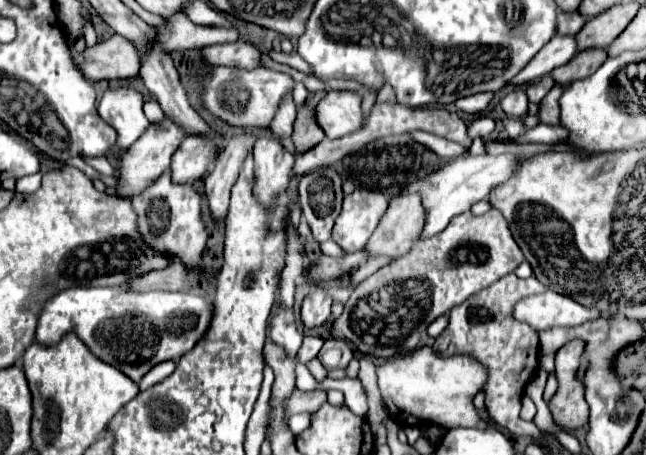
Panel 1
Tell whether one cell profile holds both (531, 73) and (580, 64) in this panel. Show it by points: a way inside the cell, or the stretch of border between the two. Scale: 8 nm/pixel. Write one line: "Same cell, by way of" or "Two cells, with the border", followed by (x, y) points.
Two cells, with the border (550, 75), (550, 72), (552, 72), (552, 70), (555, 70), (556, 68), (559, 68), (560, 66), (564, 66), (564, 64), (567, 64), (577, 53)

